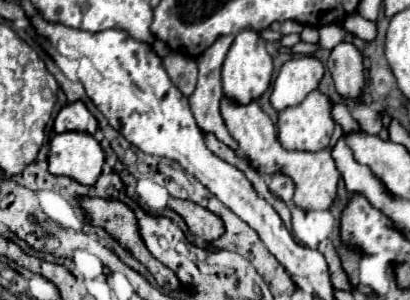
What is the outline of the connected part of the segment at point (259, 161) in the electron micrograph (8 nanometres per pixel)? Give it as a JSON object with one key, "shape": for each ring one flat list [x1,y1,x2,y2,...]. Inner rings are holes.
{"shape":[[229,99,221,101,221,115,223,121,231,133,231,137,239,143,239,149,243,151,243,155,251,161,251,165,261,171,263,175,275,175,275,173,283,173,287,177,293,179,295,185,295,195,293,195,293,203,303,209,303,211,323,211,329,209,331,203,335,201,337,195,337,181,339,181,339,171,335,167,335,161,331,157,329,149,323,151,287,151,281,147,281,143,277,141,277,133,275,133,275,125,271,123,271,119,261,113,259,105,253,101,249,105,235,105]]}

